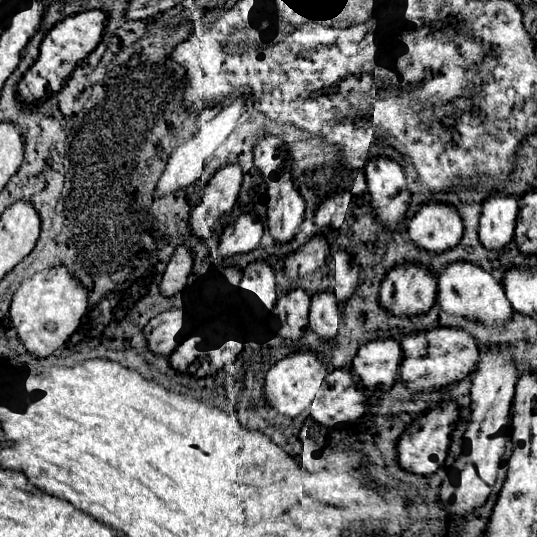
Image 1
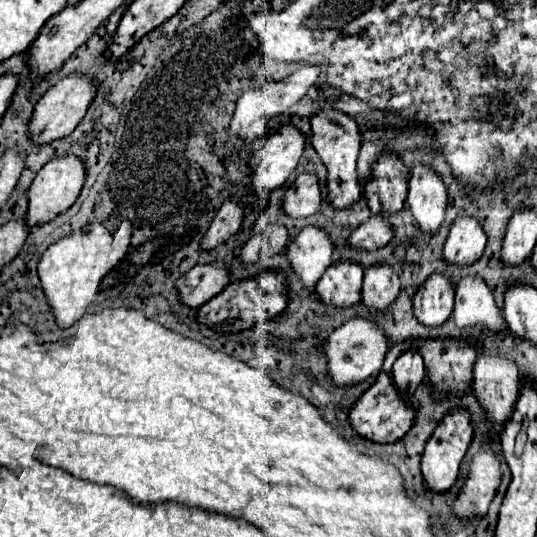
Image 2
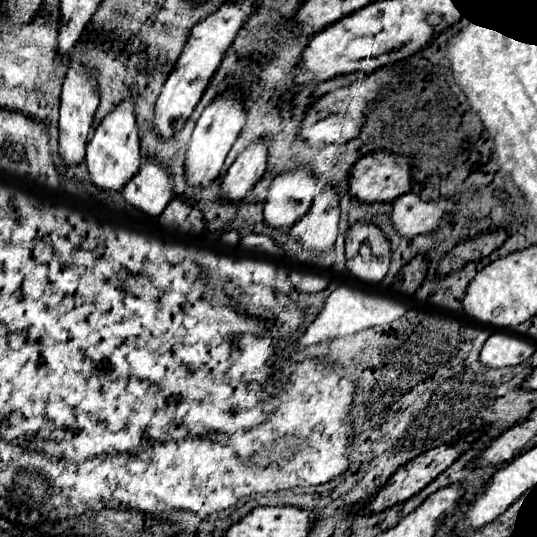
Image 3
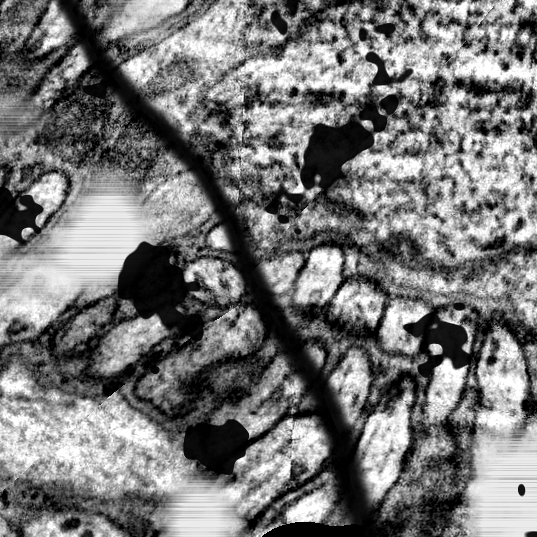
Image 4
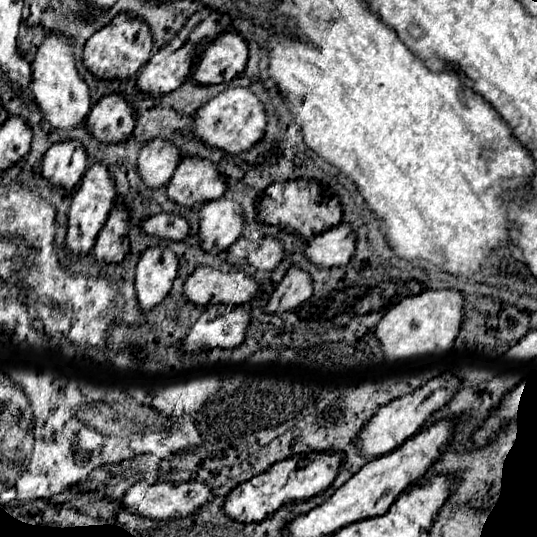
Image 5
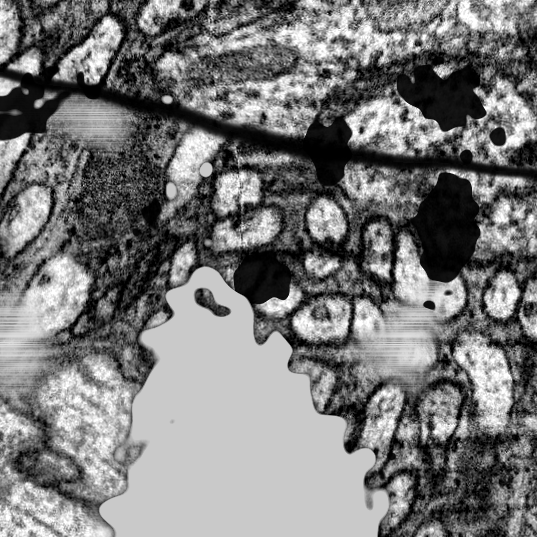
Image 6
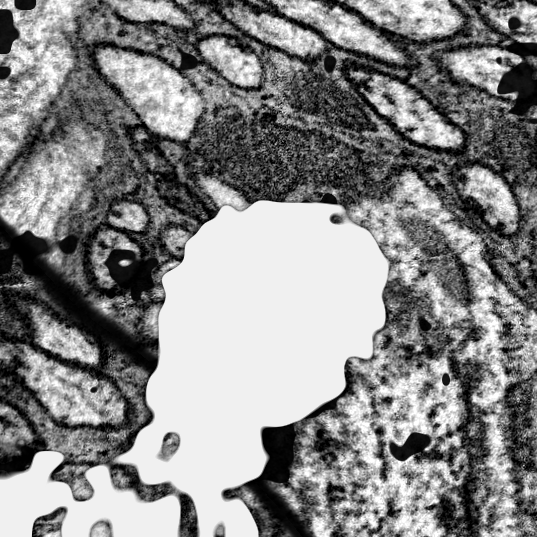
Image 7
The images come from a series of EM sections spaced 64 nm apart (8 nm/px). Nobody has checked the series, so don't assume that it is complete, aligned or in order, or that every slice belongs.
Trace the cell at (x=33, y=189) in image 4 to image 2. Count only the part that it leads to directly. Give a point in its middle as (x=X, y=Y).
(x=58, y=183)

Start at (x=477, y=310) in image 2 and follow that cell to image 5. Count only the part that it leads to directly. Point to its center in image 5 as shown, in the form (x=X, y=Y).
(x=63, y=100)

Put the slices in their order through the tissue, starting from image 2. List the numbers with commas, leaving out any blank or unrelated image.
2, 1, 5, 6, 7, 3, 4

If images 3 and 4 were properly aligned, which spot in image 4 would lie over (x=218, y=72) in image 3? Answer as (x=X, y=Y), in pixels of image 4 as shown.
(x=365, y=424)

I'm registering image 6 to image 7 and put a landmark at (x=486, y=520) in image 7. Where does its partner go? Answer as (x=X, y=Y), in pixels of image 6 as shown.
(x=492, y=30)

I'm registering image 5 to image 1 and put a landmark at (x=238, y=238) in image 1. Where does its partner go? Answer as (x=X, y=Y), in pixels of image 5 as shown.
(x=203, y=291)

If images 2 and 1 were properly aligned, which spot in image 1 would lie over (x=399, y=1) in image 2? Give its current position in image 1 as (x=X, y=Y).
(x=319, y=32)

